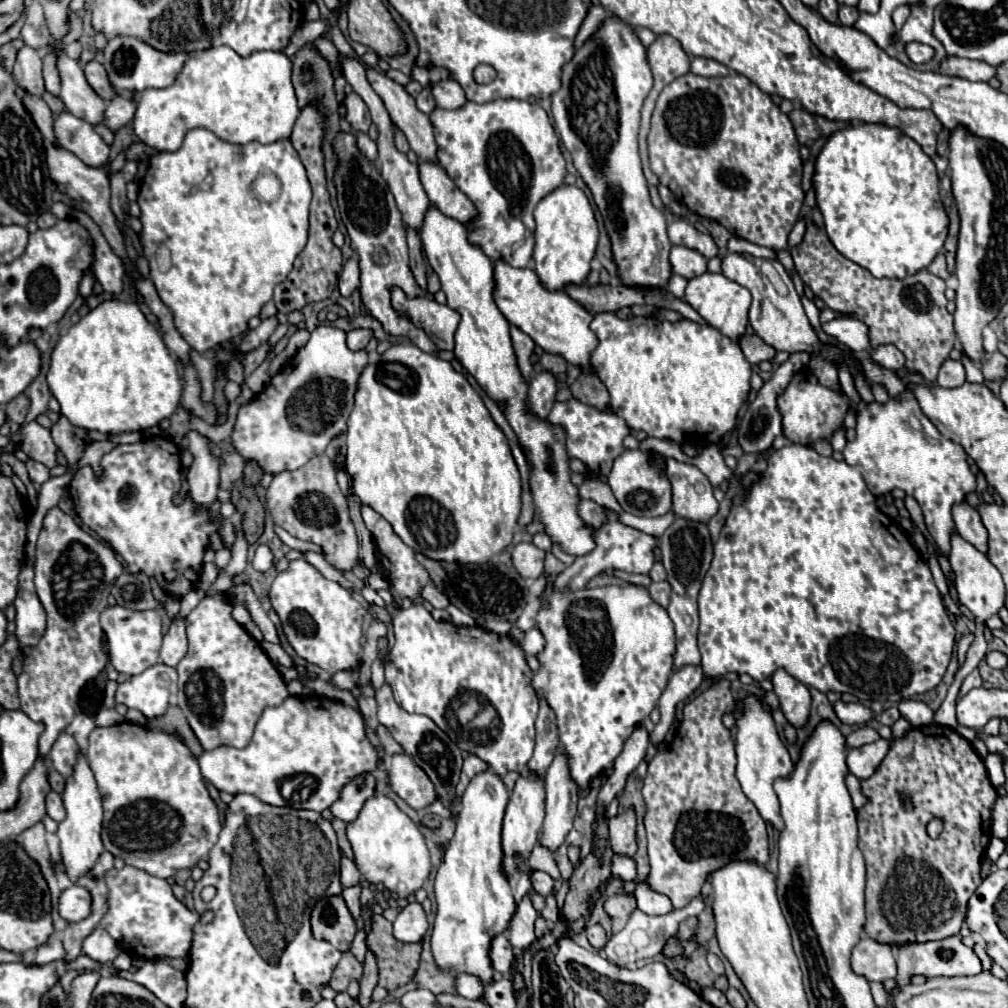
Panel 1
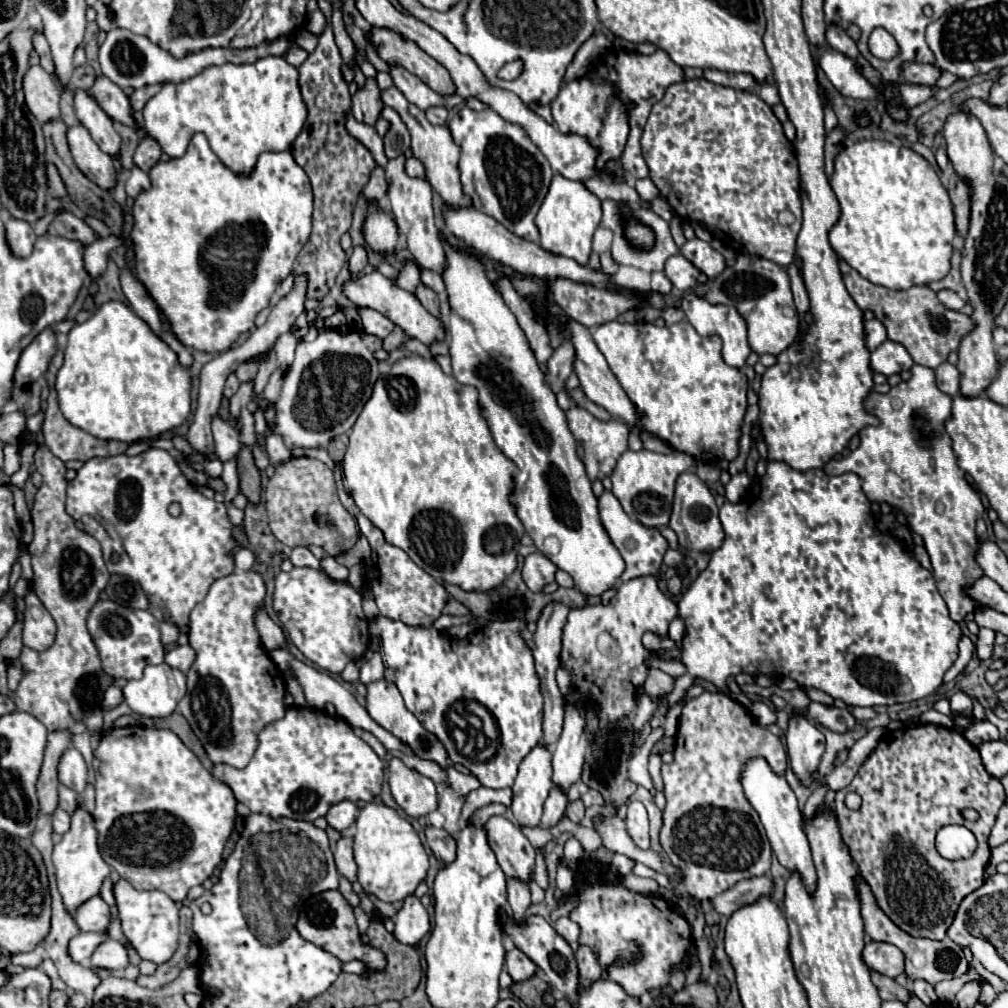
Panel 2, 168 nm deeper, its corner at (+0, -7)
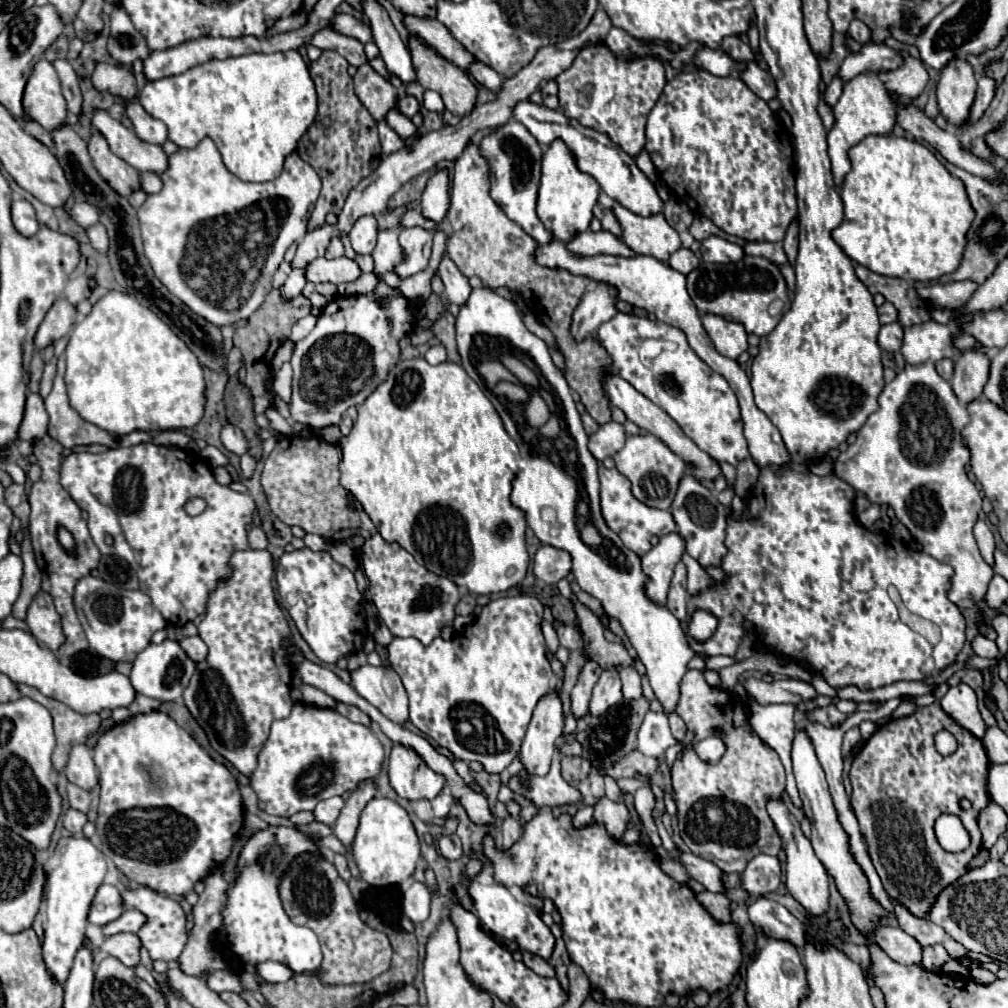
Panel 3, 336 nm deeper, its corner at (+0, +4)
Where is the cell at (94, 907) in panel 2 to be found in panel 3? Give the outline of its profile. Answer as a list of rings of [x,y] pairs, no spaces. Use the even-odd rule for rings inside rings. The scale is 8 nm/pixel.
[[[101,884],[95,894],[95,900],[91,904],[89,922],[95,926],[105,926],[105,924],[117,920],[123,914],[123,910],[125,910],[125,906],[121,900],[121,890],[111,884]]]

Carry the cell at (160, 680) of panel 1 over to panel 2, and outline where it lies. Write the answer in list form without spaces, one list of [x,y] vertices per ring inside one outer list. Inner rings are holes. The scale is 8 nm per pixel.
[[[167,663],[149,665],[141,679],[123,687],[123,699],[133,713],[143,717],[169,717],[185,695],[185,673]]]

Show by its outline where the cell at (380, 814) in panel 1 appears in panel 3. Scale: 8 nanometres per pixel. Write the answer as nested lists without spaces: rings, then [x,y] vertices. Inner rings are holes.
[[[373,798],[361,812],[361,822],[353,840],[353,856],[361,870],[361,878],[371,886],[401,884],[413,874],[415,864],[421,856],[419,838],[409,820],[409,814],[389,798]]]

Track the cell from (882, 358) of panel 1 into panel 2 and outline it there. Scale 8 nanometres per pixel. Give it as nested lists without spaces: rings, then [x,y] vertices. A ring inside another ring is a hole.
[[[885,341],[871,353],[871,369],[887,377],[901,371],[909,371],[911,365],[913,365],[911,355],[903,345],[895,341]]]

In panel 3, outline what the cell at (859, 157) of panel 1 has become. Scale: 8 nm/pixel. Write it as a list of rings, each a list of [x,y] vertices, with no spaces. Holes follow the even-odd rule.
[[[893,134],[867,136],[861,144],[849,150],[849,160],[851,172],[845,176],[839,190],[845,206],[845,220],[833,230],[833,238],[843,252],[875,274],[901,280],[929,282],[941,278],[943,274],[955,272],[967,246],[967,232],[975,220],[963,182],[951,176],[935,154],[923,144]]]

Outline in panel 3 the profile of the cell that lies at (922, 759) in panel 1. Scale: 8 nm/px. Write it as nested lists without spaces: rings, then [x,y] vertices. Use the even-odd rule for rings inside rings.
[[[939,702],[919,706],[915,714],[893,718],[879,726],[851,764],[851,804],[873,866],[887,894],[903,902],[915,916],[927,916],[937,894],[963,876],[967,862],[981,850],[977,814],[989,804],[987,770],[989,758],[981,740],[961,728]],[[939,730],[949,730],[959,742],[957,752],[951,756],[941,756],[935,750],[933,736]],[[961,798],[973,804],[971,810],[963,810],[957,804]],[[943,812],[959,816],[965,830],[971,832],[967,850],[953,854],[939,846],[933,824]]]

